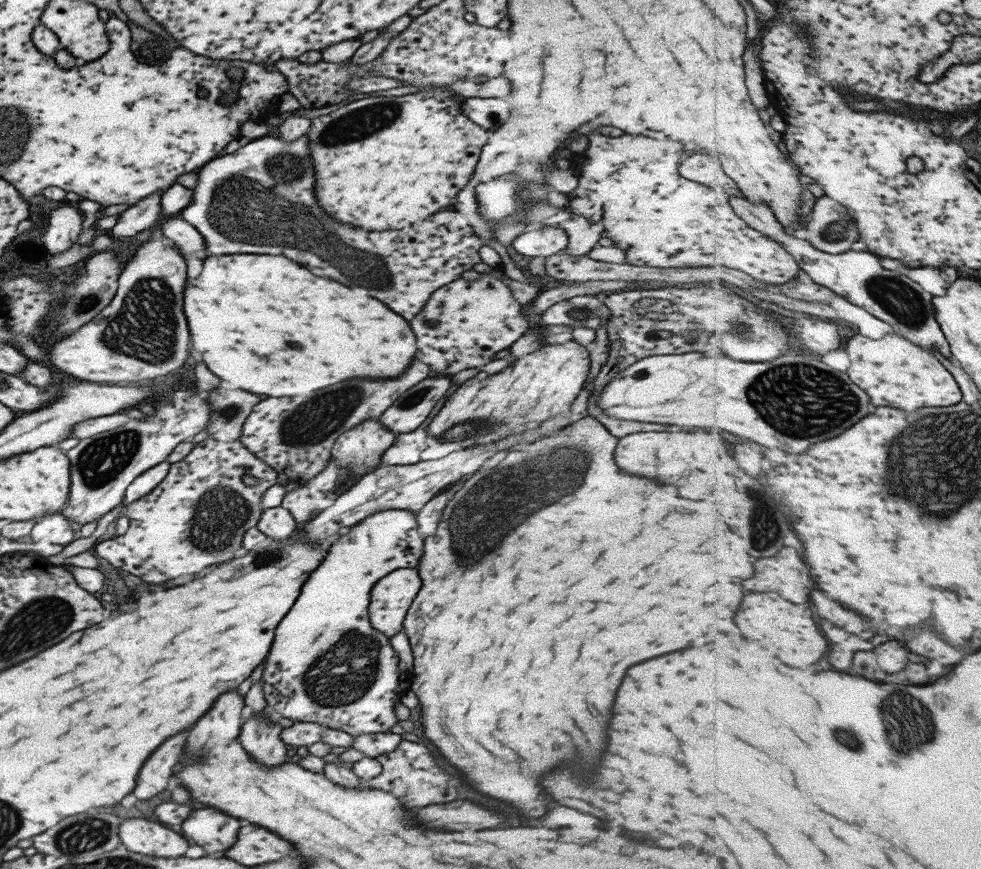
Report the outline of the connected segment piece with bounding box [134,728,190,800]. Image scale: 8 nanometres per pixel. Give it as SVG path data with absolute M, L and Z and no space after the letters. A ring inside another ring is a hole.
M186 728L184 732L180 732L176 736L170 736L168 742L164 742L160 748L156 748L154 754L148 758L148 762L142 766L138 782L136 782L136 790L134 790L137 800L148 800L148 798L156 796L158 792L166 790L168 778L174 774L174 768L178 764L184 744L186 744L188 730L190 728Z

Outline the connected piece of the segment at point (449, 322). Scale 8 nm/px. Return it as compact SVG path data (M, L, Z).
M481 274L474 281L460 277L435 290L425 307L409 324L418 338L418 348L420 348L420 354L424 356L424 364L428 364L433 370L432 374L451 378L466 368L478 368L478 366L490 364L490 361L494 358L498 359L498 356L505 353L507 347L524 335L530 327L523 313L523 307L512 295L508 284L494 274Z

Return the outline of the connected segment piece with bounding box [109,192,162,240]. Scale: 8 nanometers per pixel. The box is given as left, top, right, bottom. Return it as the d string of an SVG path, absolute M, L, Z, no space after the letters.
M156 192L121 212L116 224L109 232L111 237L124 240L124 238L132 238L139 232L152 228L160 216L160 196L162 192Z

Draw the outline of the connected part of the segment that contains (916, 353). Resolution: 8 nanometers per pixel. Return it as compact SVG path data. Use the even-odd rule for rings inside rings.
M890 334L882 340L856 336L848 342L848 354L852 356L854 380L872 394L876 406L918 410L926 406L956 406L964 400L960 384L940 358L904 336Z

